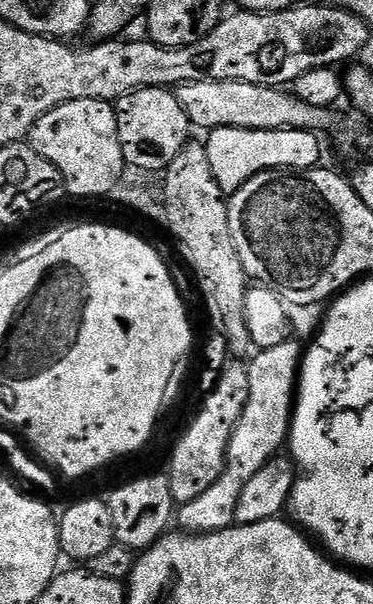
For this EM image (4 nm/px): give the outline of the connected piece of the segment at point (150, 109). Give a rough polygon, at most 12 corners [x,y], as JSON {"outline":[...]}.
{"outline":[[170,89],[114,103],[123,161],[163,172],[193,127]]}

